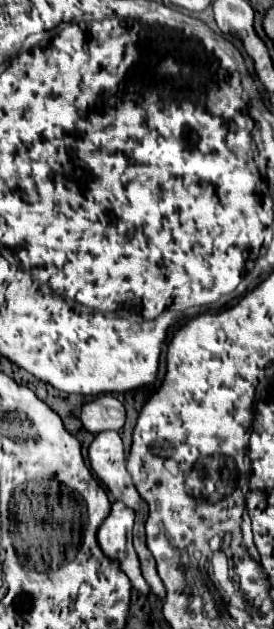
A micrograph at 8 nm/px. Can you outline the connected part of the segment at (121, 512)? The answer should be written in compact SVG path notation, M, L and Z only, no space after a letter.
M115 501L111 505L109 517L101 523L97 531L97 541L103 553L121 565L121 571L129 577L133 589L141 595L149 595L151 587L143 579L141 565L133 549L133 519L133 509L129 509L121 501Z

